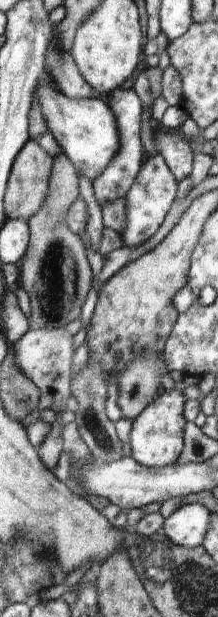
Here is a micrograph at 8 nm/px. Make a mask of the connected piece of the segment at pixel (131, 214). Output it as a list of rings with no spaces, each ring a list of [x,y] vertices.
[[[159,153],[147,158],[141,164],[141,169],[136,173],[131,187],[126,191],[123,199],[126,201],[126,218],[124,228],[120,233],[125,247],[137,248],[151,237],[165,219],[171,204],[176,200],[175,194],[178,181],[163,156]]]

